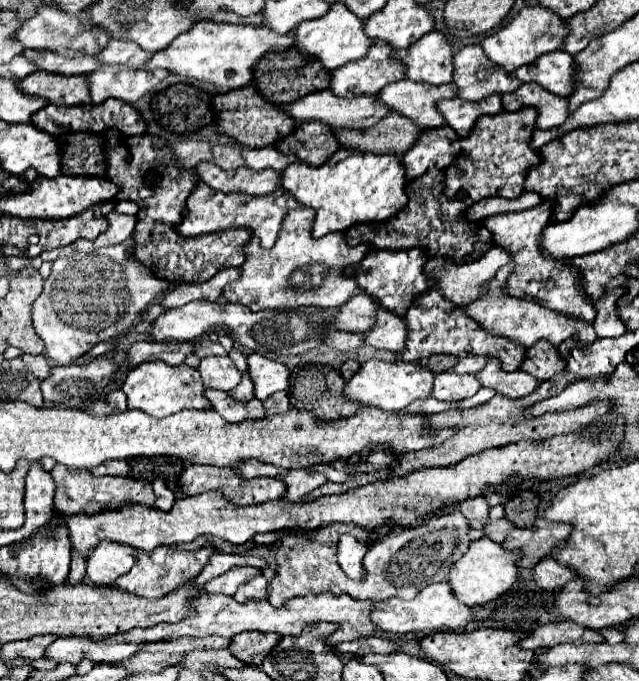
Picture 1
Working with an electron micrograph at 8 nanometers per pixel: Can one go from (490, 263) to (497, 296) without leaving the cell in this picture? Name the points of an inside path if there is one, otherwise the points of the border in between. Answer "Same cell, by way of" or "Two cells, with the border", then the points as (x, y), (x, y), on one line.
Two cells, with the border (465, 306), (472, 303), (473, 300), (479, 299), (480, 295), (483, 295), (488, 290), (488, 283), (495, 279), (496, 273), (512, 260)

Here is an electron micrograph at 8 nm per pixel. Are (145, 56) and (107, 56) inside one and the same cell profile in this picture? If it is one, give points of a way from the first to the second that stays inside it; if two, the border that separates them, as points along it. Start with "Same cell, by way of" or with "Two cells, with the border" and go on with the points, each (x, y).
Same cell, by way of (137, 52)

